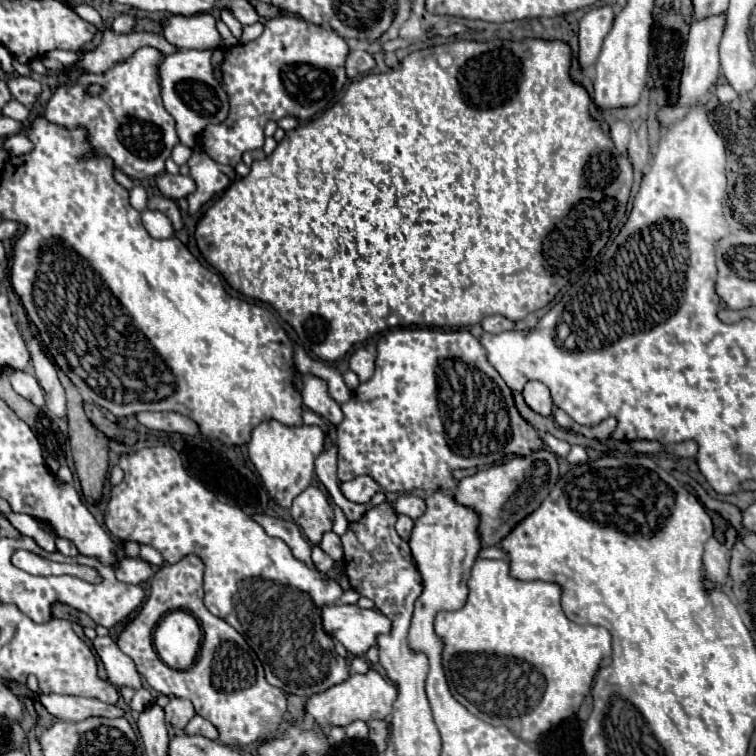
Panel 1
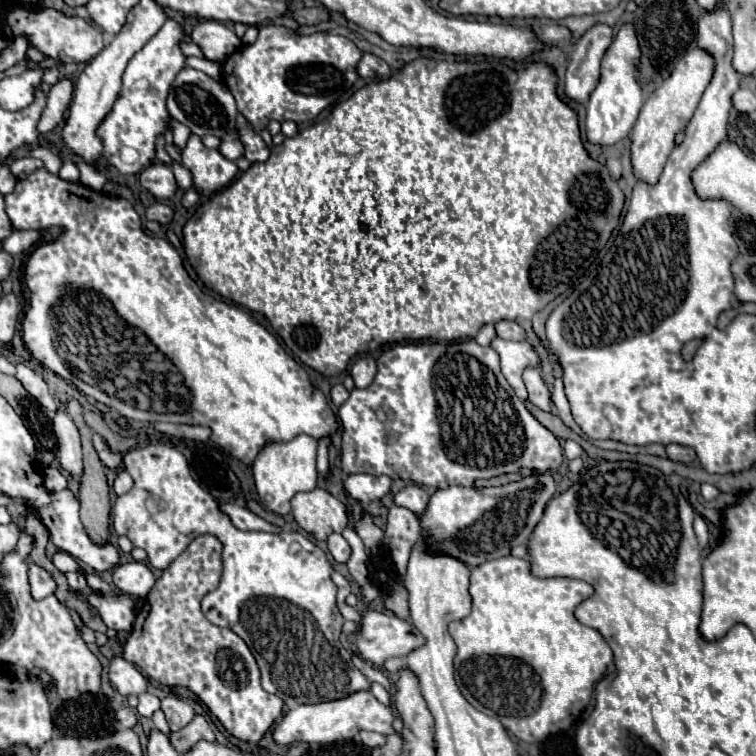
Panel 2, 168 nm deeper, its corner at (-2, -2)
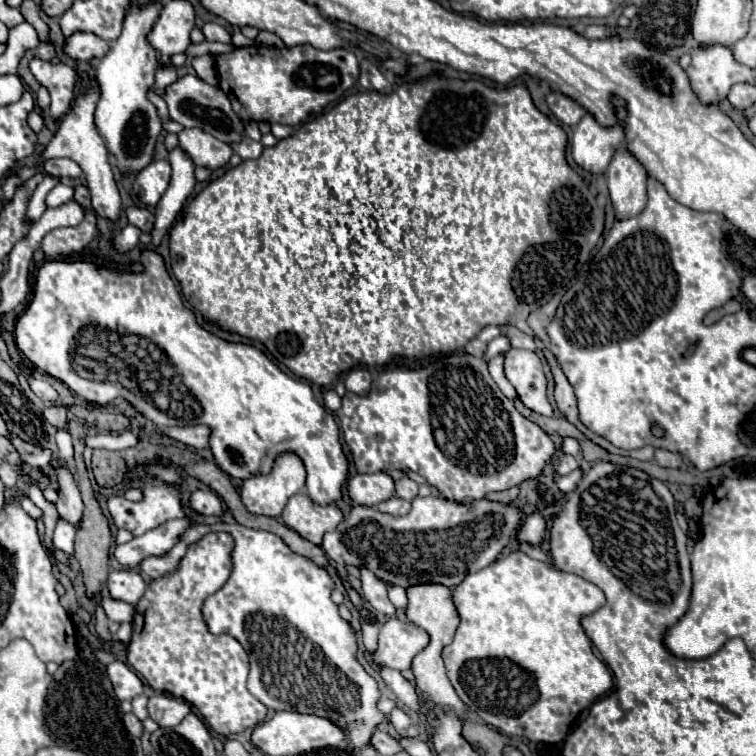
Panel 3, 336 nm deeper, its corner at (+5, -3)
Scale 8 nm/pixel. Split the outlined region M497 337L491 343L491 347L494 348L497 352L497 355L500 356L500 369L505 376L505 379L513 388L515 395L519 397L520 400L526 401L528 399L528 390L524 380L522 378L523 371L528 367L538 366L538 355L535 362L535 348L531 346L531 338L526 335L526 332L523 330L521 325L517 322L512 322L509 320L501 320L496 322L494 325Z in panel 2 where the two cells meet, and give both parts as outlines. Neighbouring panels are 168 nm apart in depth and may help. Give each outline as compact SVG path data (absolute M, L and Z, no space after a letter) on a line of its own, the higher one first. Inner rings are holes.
M501 320L494 325L497 337L505 340L522 341L528 339L528 335L517 322Z
M494 338L491 347L500 356L500 369L505 379L513 388L520 400L528 399L528 390L522 378L523 371L528 367L538 366L538 355L535 362L535 348L531 346L531 338L522 341Z

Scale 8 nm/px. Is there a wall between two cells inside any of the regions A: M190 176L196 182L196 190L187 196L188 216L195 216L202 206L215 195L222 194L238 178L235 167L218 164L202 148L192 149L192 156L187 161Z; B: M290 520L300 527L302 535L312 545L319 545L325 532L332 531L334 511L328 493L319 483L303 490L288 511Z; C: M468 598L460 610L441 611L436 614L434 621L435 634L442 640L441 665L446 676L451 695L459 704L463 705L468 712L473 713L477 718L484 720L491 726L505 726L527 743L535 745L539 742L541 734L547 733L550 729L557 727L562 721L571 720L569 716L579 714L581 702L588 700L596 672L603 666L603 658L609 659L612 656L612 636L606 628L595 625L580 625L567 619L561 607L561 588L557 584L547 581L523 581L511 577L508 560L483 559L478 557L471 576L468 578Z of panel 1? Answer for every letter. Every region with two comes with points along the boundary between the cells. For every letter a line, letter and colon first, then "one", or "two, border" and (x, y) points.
A: one
B: one
C: one

